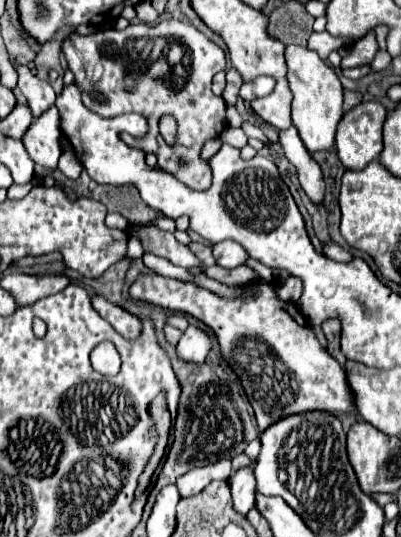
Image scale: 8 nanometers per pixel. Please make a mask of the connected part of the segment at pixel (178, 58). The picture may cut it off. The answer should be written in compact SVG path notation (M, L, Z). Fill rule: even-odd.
M163 20L159 24L129 24L125 30L97 30L89 36L71 32L61 42L61 50L75 74L75 82L85 88L83 98L89 96L87 88L97 88L109 98L105 104L99 104L99 116L113 118L127 112L137 112L147 118L149 130L145 138L121 134L121 139L128 146L157 154L159 168L171 170L171 174L175 174L187 186L193 186L193 190L207 190L211 186L211 170L207 162L201 160L199 152L209 138L217 138L223 132L227 108L225 100L211 92L211 78L225 70L225 52L215 42L211 42L189 22ZM157 40L175 44L175 52L173 48L163 48L157 52ZM145 64L159 64L159 70ZM163 114L173 114L181 124L175 146L169 146L159 134L157 120Z

